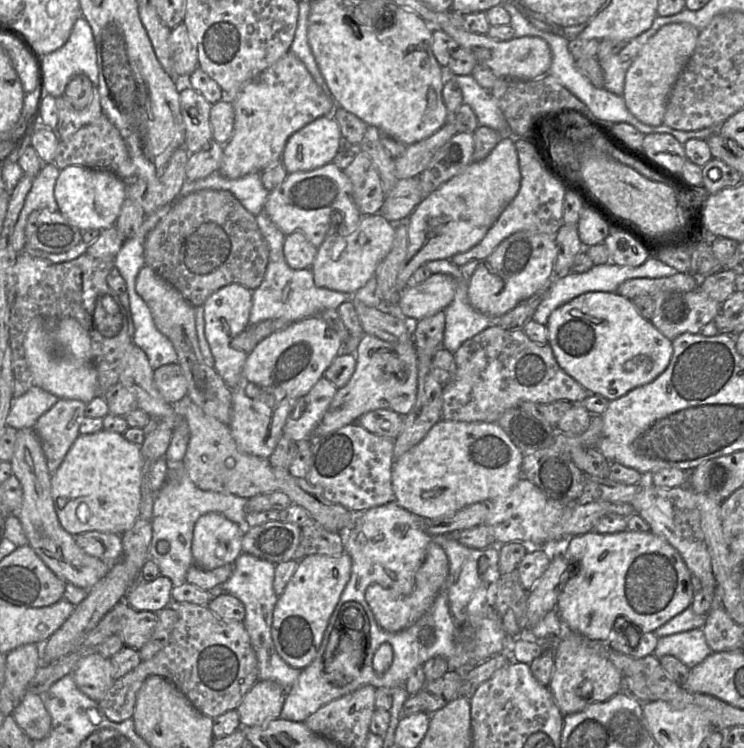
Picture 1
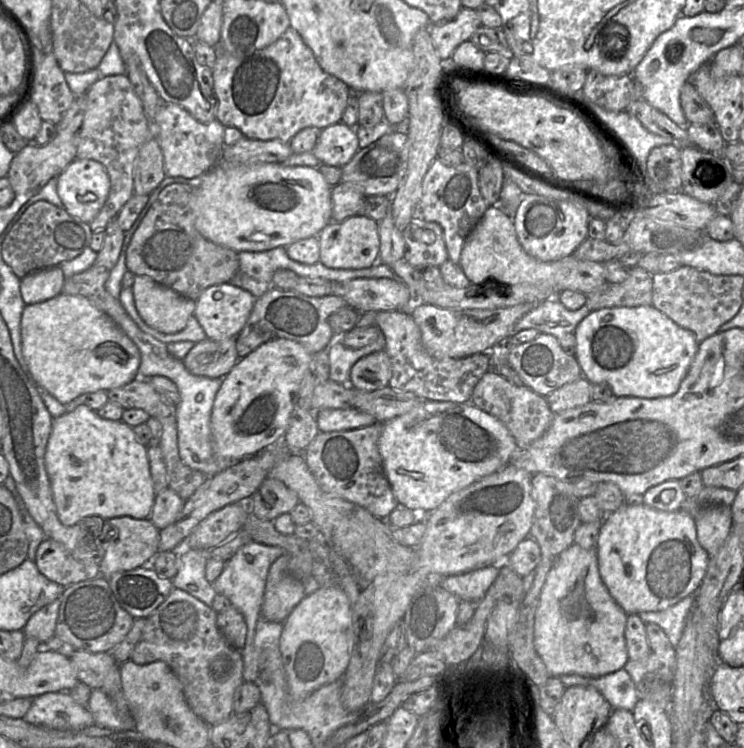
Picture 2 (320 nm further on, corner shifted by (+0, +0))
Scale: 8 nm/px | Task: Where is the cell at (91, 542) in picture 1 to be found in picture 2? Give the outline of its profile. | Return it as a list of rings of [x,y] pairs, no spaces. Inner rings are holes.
[[[129,516],[115,517],[108,520],[109,532],[106,541],[105,555],[99,564],[100,575],[109,577],[117,572],[129,571],[150,565],[159,553],[160,530],[150,519],[134,519]]]

